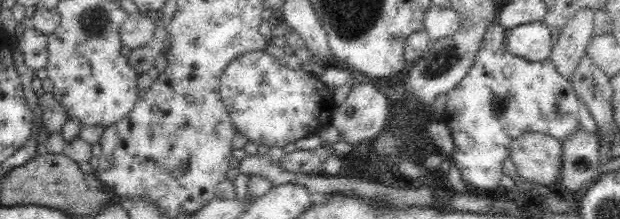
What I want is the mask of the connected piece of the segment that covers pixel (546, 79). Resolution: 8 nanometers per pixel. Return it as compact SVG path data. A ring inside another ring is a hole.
M497 21L490 23L478 45L478 51L474 53L472 67L456 87L445 93L447 99L444 120L449 125L455 145L452 159L461 172L461 179L477 189L486 190L501 185L502 164L508 156L512 142L524 133L542 133L559 140L568 138L571 132L577 130L594 132L596 135L599 133L590 110L571 83L556 71L554 62L549 57L539 62L531 62L510 54L502 46L504 33L506 28Z

